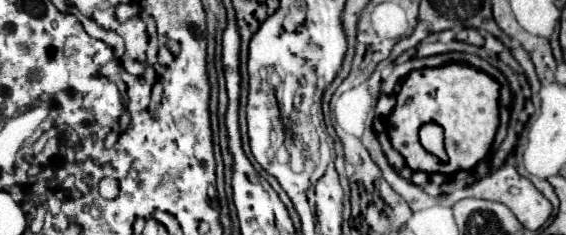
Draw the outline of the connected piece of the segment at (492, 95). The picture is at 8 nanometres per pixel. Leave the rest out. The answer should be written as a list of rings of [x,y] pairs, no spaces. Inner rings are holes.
[[[449,63],[433,69],[415,69],[401,85],[395,101],[397,105],[389,115],[389,141],[393,149],[403,155],[411,171],[455,173],[459,169],[473,169],[487,157],[499,127],[499,83],[487,73],[461,63]],[[431,121],[445,129],[445,151],[449,163],[441,163],[419,143],[419,127]]]

